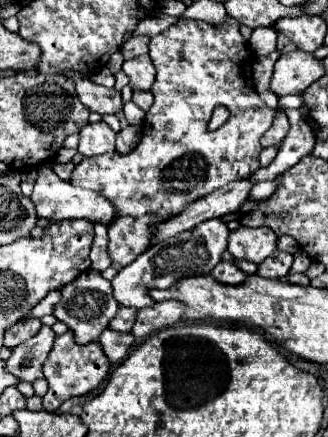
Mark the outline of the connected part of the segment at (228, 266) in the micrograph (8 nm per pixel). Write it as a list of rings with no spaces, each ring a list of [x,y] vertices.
[[[221,262],[217,264],[217,268],[213,268],[213,278],[223,282],[223,284],[241,284],[245,282],[245,274],[231,262]]]

